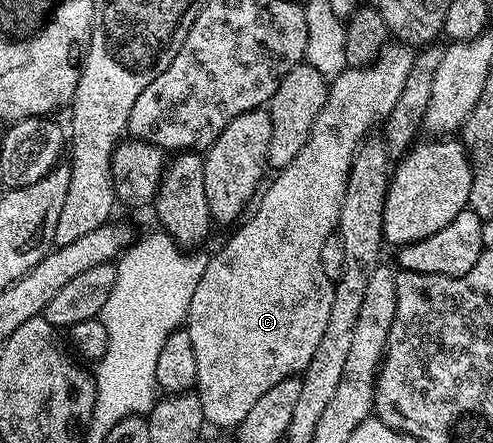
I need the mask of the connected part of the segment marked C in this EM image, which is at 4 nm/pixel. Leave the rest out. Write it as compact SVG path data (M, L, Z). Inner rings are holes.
M394 40L383 46L369 64L351 66L344 73L337 75L329 83L324 108L320 108L320 116L316 116L316 124L312 124L308 144L304 144L304 148L300 148L300 152L296 155L296 160L292 160L292 164L288 164L273 175L275 178L271 180L270 187L268 187L268 182L265 189L261 191L260 201L253 207L254 215L250 219L247 217L237 227L239 230L214 255L212 253L209 255L204 268L204 276L200 276L200 284L196 284L196 292L192 292L188 329L192 336L192 348L196 351L196 393L200 400L200 408L204 408L204 416L211 427L213 425L238 427L244 420L244 416L248 416L248 412L252 412L256 400L260 400L260 396L264 396L264 392L268 392L268 388L280 384L280 380L285 378L301 375L312 360L312 352L316 352L316 344L320 344L320 335L324 333L324 327L328 324L328 315L332 309L332 296L334 295L334 283L328 280L328 276L324 276L324 267L320 264L320 248L324 248L324 240L328 240L328 236L338 229L340 204L344 204L344 188L348 188L348 172L352 168L354 154L358 151L361 142L373 131L370 129L374 125L377 127L379 124L385 123L392 108L396 108L396 100L400 100L400 96L404 92L404 84L408 84L408 72L412 72L415 53L415 47L408 46L401 40Z

